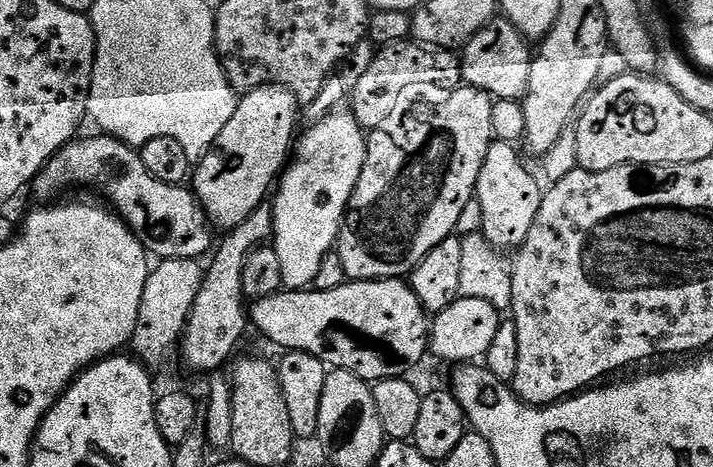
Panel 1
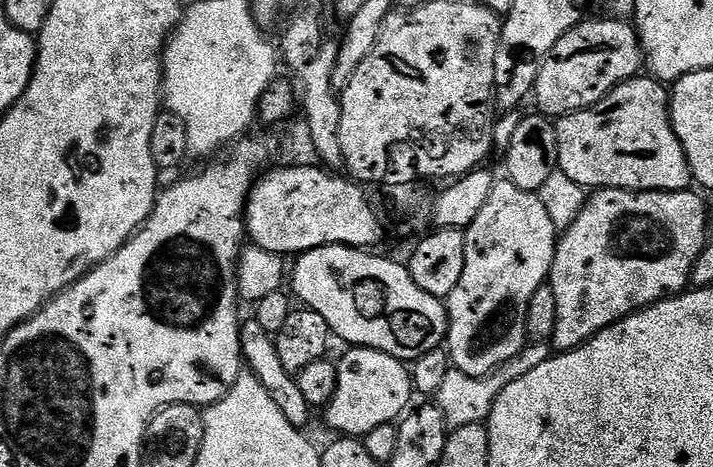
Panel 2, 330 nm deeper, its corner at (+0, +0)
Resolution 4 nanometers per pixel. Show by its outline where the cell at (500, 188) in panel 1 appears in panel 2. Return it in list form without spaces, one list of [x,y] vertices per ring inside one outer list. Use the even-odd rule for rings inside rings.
[[[500,178],[495,181],[490,190],[490,198],[486,198],[486,206],[482,206],[482,211],[478,213],[478,218],[464,232],[464,241],[466,242],[466,266],[462,266],[462,278],[458,278],[458,286],[446,298],[446,307],[448,309],[448,339],[446,341],[446,351],[448,357],[452,360],[452,366],[467,376],[485,376],[494,371],[498,366],[510,362],[514,354],[518,354],[524,349],[524,345],[529,343],[528,331],[526,330],[526,310],[530,306],[530,298],[534,298],[534,293],[540,288],[545,287],[548,275],[554,262],[556,253],[556,242],[558,233],[554,222],[550,222],[550,214],[546,211],[546,206],[542,206],[539,195],[526,190],[518,190],[514,182],[507,178]]]

